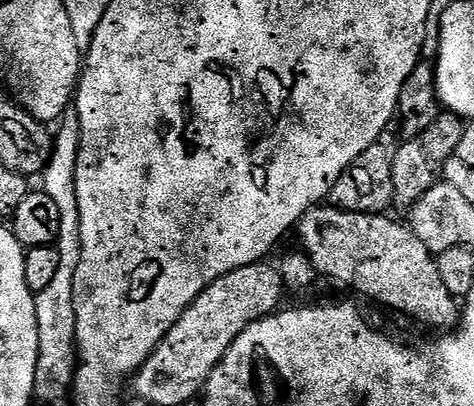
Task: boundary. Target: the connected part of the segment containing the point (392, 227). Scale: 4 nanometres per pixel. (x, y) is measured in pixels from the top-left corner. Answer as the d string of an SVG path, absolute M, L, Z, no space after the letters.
M321 204L313 206L301 216L298 223L300 246L305 258L321 279L329 278L346 289L356 289L364 298L377 302L380 306L389 306L400 314L409 314L417 318L424 326L444 326L452 318L452 294L441 284L437 276L436 258L416 239L411 225L395 222L382 214L350 214L335 210L333 206Z

